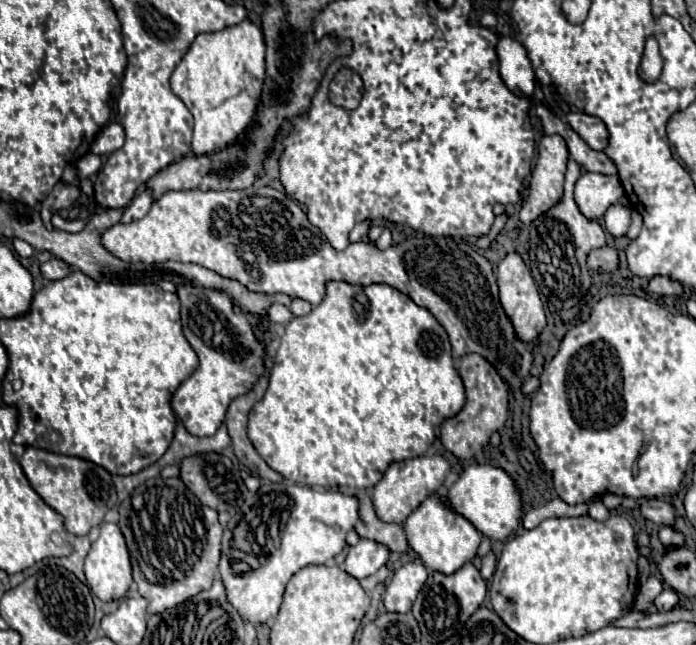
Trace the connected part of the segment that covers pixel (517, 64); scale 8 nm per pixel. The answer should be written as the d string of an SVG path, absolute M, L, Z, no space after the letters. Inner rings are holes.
M501 35L497 41L497 57L499 57L499 71L505 85L515 95L533 93L535 75L523 45L513 37Z

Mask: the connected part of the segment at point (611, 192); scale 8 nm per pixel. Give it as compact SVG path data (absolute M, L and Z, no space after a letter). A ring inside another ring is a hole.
M583 173L575 183L575 203L587 219L599 219L607 207L623 195L619 177L607 177L603 173Z

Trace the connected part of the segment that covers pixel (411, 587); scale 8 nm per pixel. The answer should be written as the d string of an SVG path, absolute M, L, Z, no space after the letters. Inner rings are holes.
M409 561L401 565L391 577L383 595L383 605L393 613L409 613L411 605L427 579L427 567L423 563Z

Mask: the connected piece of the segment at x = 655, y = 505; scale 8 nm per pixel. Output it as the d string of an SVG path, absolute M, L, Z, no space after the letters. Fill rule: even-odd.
M649 499L639 505L641 517L657 523L657 525L673 525L675 523L675 509L661 499Z

